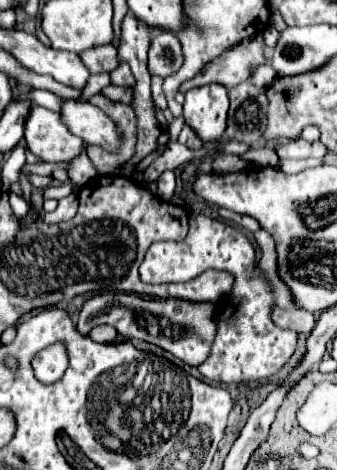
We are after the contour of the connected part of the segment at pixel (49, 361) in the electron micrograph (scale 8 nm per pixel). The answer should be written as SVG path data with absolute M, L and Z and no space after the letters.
M60 342L41 350L32 360L34 375L43 384L59 380L68 368L68 364L67 351L65 347L60 347Z

